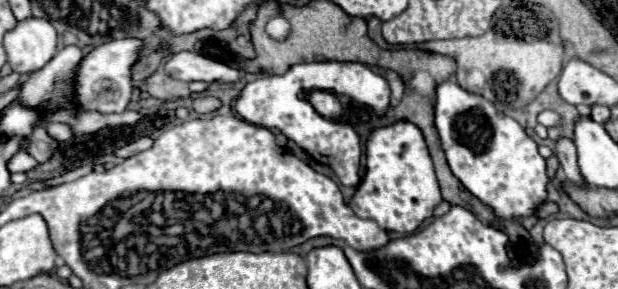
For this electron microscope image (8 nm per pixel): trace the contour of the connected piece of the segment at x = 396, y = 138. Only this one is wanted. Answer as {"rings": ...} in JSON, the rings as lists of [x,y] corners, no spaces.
{"rings":[[[399,120],[391,126],[373,128],[367,142],[365,142],[365,176],[363,176],[361,184],[357,186],[357,192],[353,194],[351,204],[349,204],[351,210],[355,212],[355,216],[371,218],[387,232],[411,234],[427,218],[433,216],[433,208],[439,202],[441,202],[441,192],[439,192],[437,178],[435,178],[433,160],[429,156],[429,150],[427,150],[427,144],[425,144],[425,138],[423,138],[421,130],[407,120]]]}

